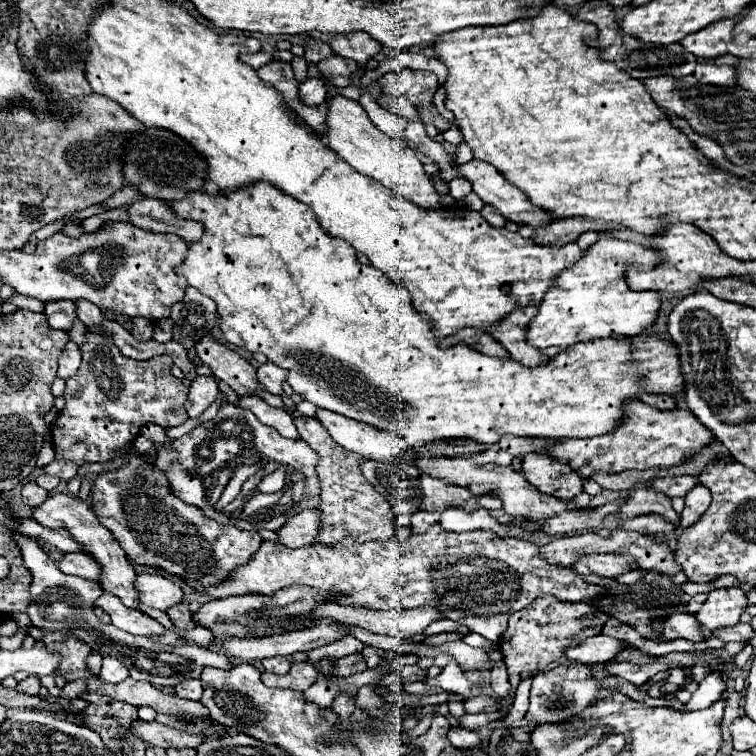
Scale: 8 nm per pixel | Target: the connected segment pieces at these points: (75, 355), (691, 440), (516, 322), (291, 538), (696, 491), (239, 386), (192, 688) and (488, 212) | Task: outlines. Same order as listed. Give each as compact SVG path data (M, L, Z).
M68 342L62 356L60 356L60 368L58 368L58 376L60 378L70 378L78 372L80 368L80 362L82 362L82 354L80 354L80 348L74 344L74 342Z
M640 400L624 402L624 418L610 434L602 434L596 438L566 438L552 440L548 456L560 462L568 462L568 466L582 478L590 478L594 472L618 474L628 468L646 470L652 466L668 468L684 462L696 450L706 446L714 436L702 426L690 410L658 410Z
M524 306L524 308L512 310L506 318L502 318L502 322L498 322L498 326L490 326L490 330L486 330L510 352L514 360L518 360L524 366L538 366L550 358L548 354L542 354L538 348L530 346L524 340L526 326L536 312L538 312L536 306Z
M302 510L300 514L292 516L280 530L278 530L278 542L290 548L300 548L306 544L312 544L320 530L320 516L322 512L316 510Z
M698 484L696 488L692 488L688 494L686 494L686 512L680 514L680 526L684 524L690 526L694 524L710 506L710 490L706 490L702 484Z
M210 336L202 338L202 342L196 346L196 354L204 364L212 368L212 374L226 382L236 394L252 396L256 390L262 390L258 386L256 368L252 368L244 358L240 358L224 344L218 344Z
M198 678L182 680L178 686L174 686L174 694L180 696L180 698L188 698L188 700L200 700L200 696L202 696L202 682Z
M484 204L482 216L484 216L492 226L504 226L504 224L506 224L506 218L502 218L502 214L498 214L498 210L494 210L490 204Z

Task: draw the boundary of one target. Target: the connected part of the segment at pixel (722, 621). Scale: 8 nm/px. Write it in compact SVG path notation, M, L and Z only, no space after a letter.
M716 588L708 592L706 602L696 614L696 620L706 630L734 626L740 620L740 614L746 606L748 598L740 588Z

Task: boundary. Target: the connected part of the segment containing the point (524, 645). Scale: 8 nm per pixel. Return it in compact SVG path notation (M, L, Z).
M544 594L542 598L538 598L538 602L526 606L526 610L518 610L510 614L508 630L500 636L498 646L500 652L504 654L504 664L508 674L522 674L522 672L534 672L546 668L548 664L562 658L568 646L600 634L608 620L610 616L594 604L558 602L556 598L550 598L550 594Z

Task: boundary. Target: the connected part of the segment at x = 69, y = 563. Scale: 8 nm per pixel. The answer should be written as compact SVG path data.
M86 552L64 554L58 568L64 574L74 574L74 576L80 576L80 578L86 578L86 580L96 580L96 582L100 580L100 574L102 574L100 564Z

